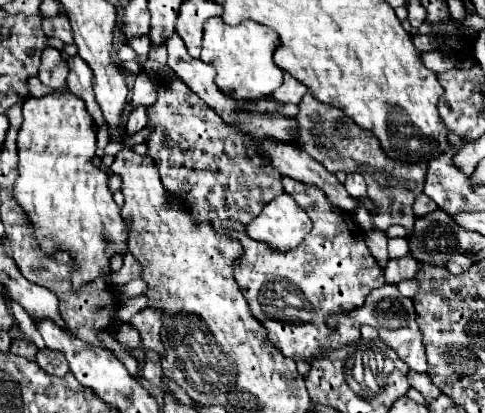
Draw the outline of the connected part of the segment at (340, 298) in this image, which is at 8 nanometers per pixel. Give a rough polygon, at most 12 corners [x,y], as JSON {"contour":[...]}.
{"contour":[[283,186],[313,220],[279,254],[241,234],[235,280],[295,362],[361,338],[381,266],[351,214]]}

